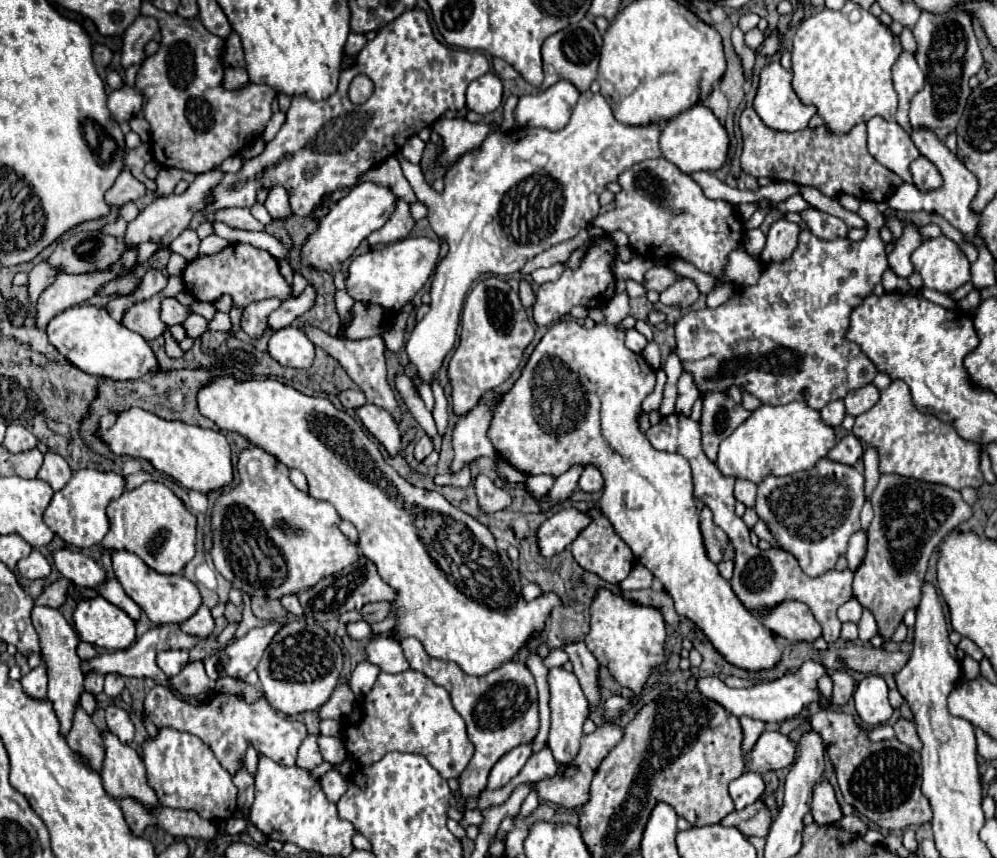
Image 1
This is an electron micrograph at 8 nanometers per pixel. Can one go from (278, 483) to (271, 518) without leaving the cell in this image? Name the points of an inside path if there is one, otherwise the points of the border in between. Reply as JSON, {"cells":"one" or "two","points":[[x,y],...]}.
{"cells":"one","points":[[274,501]]}

